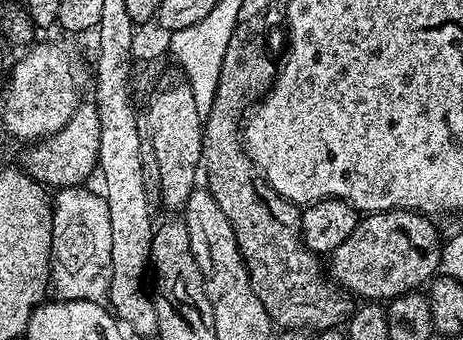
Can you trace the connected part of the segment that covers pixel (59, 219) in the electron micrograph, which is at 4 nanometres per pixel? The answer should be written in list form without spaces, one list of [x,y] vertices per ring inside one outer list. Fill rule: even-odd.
[[[80,185],[60,187],[54,192],[50,290],[55,299],[106,304],[111,294],[113,228],[109,221],[109,205],[104,196],[98,190],[87,189]]]

